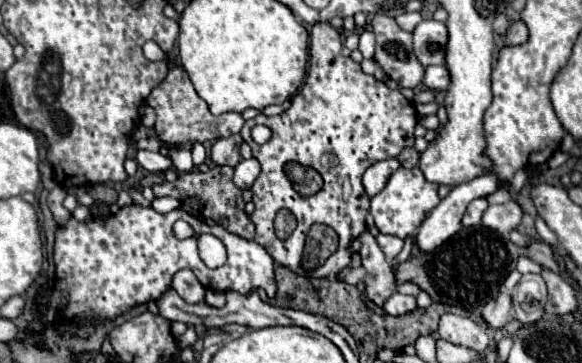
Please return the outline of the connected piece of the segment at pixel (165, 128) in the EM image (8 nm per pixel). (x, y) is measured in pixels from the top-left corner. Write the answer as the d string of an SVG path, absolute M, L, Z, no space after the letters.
M146 43L144 45L144 55L150 61L166 61L168 63L168 75L166 79L152 89L152 93L148 95L146 103L150 107L154 107L156 111L156 133L160 135L160 139L172 141L172 143L182 143L182 141L214 141L214 139L222 139L222 137L230 137L234 133L240 133L242 129L242 115L240 113L222 113L222 115L212 115L208 111L208 105L198 97L198 93L194 91L186 71L178 65L174 65L168 55L154 43Z

